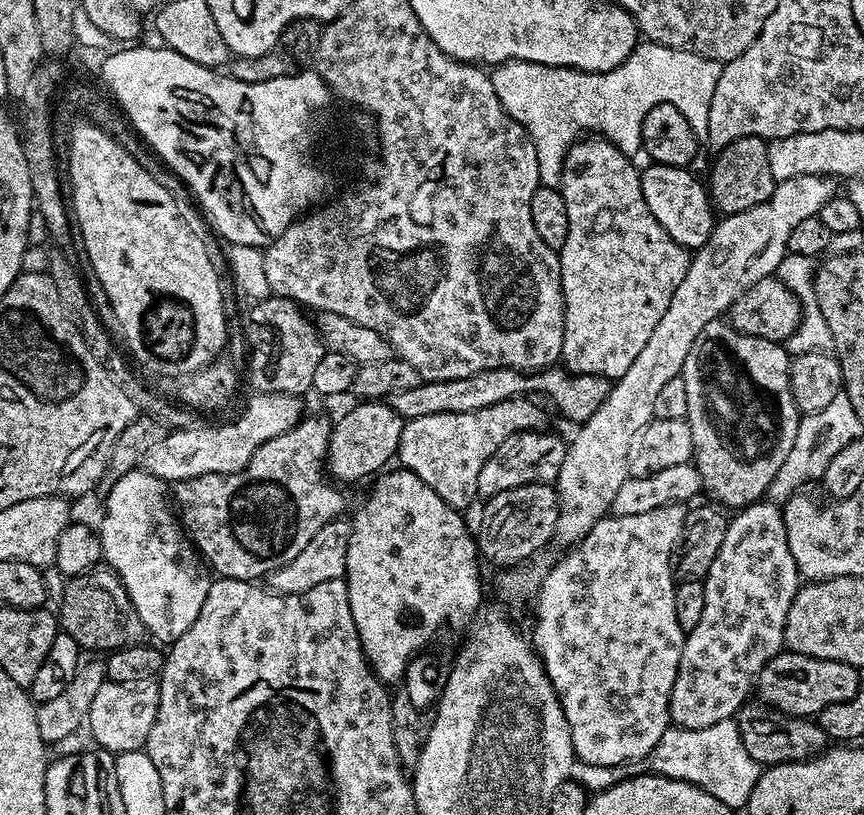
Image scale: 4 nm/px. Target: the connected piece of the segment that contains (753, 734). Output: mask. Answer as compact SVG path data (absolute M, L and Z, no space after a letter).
M752 702L745 703L735 717L738 730L742 734L742 743L761 766L789 764L799 760L810 760L821 755L829 747L828 736L815 719L806 716L787 716L785 712L777 712L767 706L755 708Z

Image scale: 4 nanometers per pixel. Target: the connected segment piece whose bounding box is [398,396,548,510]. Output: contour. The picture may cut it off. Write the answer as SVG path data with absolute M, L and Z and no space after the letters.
M513 396L511 400L486 406L482 410L474 410L470 414L426 414L426 418L414 418L407 421L402 430L399 463L408 471L418 474L418 478L422 478L422 482L426 482L426 486L430 486L430 490L434 490L434 494L442 498L442 502L446 502L451 508L465 510L464 508L470 507L472 503L477 503L478 473L482 466L486 466L490 454L494 454L494 450L498 450L498 446L502 446L506 438L519 432L540 430L547 425L544 423L547 422L548 416L539 406L541 407L535 399Z

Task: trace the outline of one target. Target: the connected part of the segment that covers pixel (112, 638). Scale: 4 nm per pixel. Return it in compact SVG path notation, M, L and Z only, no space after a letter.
M97 566L67 581L65 594L58 605L58 624L88 654L107 654L120 648L149 643L146 622L138 618L138 610L120 577L107 566Z

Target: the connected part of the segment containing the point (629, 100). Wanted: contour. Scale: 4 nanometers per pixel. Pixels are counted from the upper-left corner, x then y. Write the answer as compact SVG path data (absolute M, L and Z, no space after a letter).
M651 42L639 45L637 51L631 52L624 63L609 72L583 72L577 68L559 68L535 64L525 60L507 60L505 64L497 64L491 69L490 79L494 86L494 94L502 102L502 106L523 126L529 138L534 142L538 154L538 170L540 183L546 188L559 185L560 175L564 169L564 157L582 134L599 134L609 140L622 154L635 157L641 151L642 122L650 110L659 104L678 106L682 110L682 118L690 122L697 141L704 142L708 138L710 126L710 102L714 98L714 86L718 86L718 78L722 64L718 60L707 60L693 52L674 50L670 46L662 46Z

